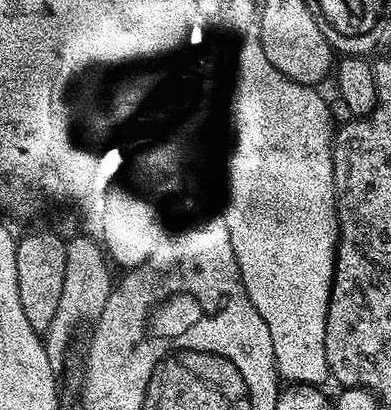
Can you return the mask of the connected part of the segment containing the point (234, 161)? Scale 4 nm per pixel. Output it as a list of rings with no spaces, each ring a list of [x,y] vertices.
[[[248,37],[239,44],[239,53],[235,56],[233,68],[233,86],[229,91],[229,127],[235,130],[235,140],[231,143],[231,152],[227,155],[227,207],[225,214],[229,233],[233,237],[233,253],[237,257],[237,265],[241,273],[241,281],[245,285],[245,293],[249,293],[249,301],[265,317],[265,325],[269,325],[269,337],[273,337],[273,353],[275,367],[280,376],[288,384],[323,385],[329,379],[329,368],[325,357],[325,325],[327,310],[331,300],[331,282],[335,276],[335,248],[339,242],[339,213],[337,210],[337,192],[335,189],[335,170],[333,169],[333,120],[328,100],[319,96],[314,87],[306,87],[273,69],[269,65],[269,57],[265,57],[265,49],[258,37]]]

